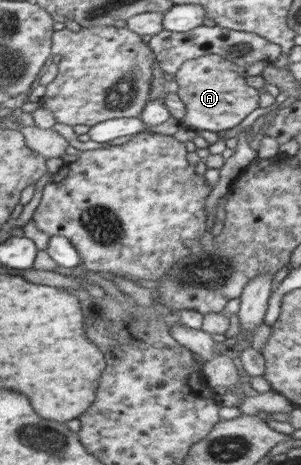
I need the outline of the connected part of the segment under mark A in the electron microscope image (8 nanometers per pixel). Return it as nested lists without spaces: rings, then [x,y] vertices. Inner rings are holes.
[[[208,54],[186,60],[174,74],[178,84],[176,94],[182,99],[186,113],[182,125],[198,130],[220,132],[238,126],[252,111],[259,108],[258,89],[246,84],[246,75],[224,56]]]

